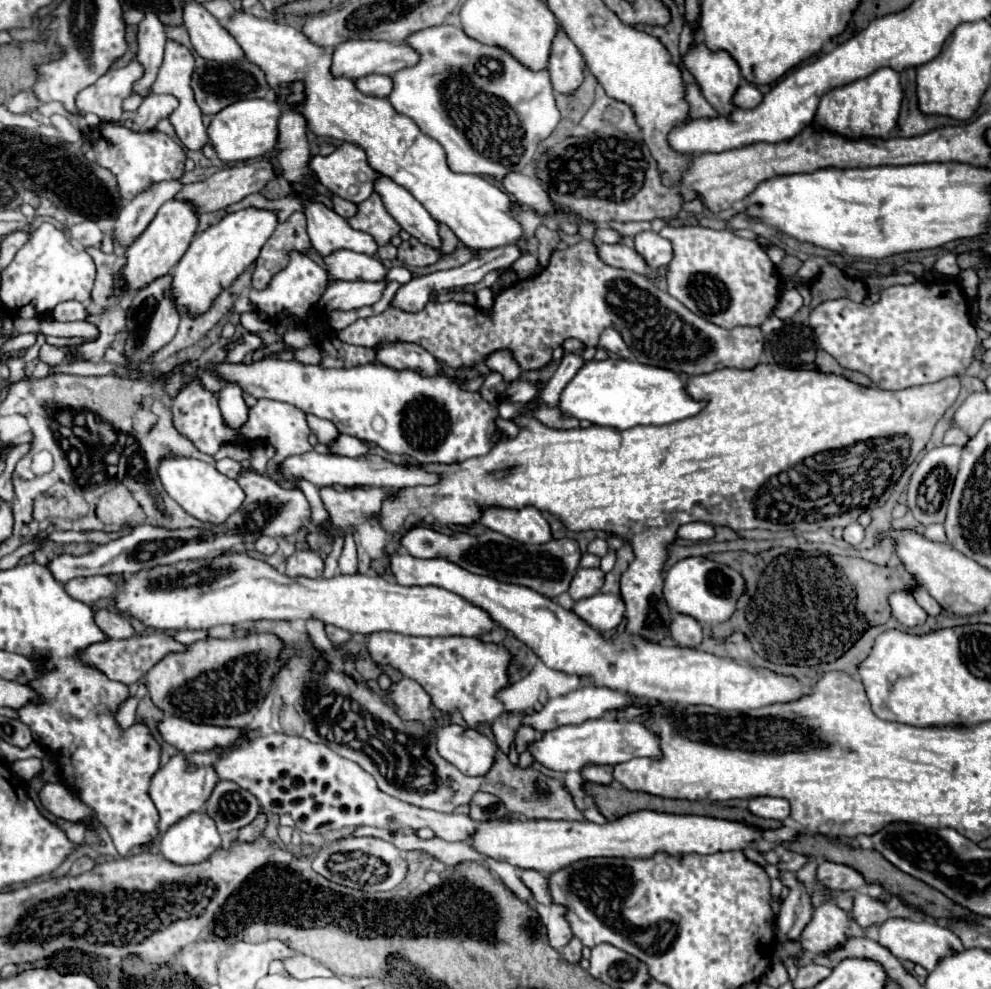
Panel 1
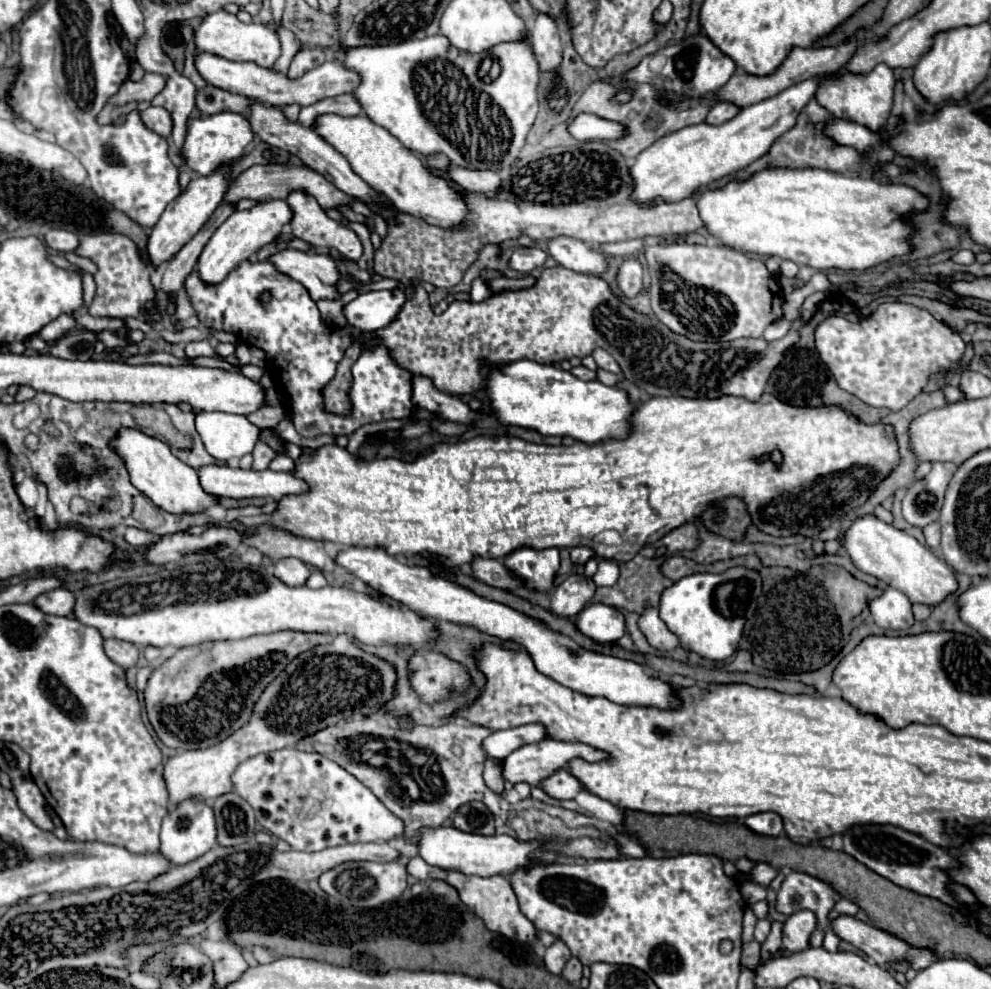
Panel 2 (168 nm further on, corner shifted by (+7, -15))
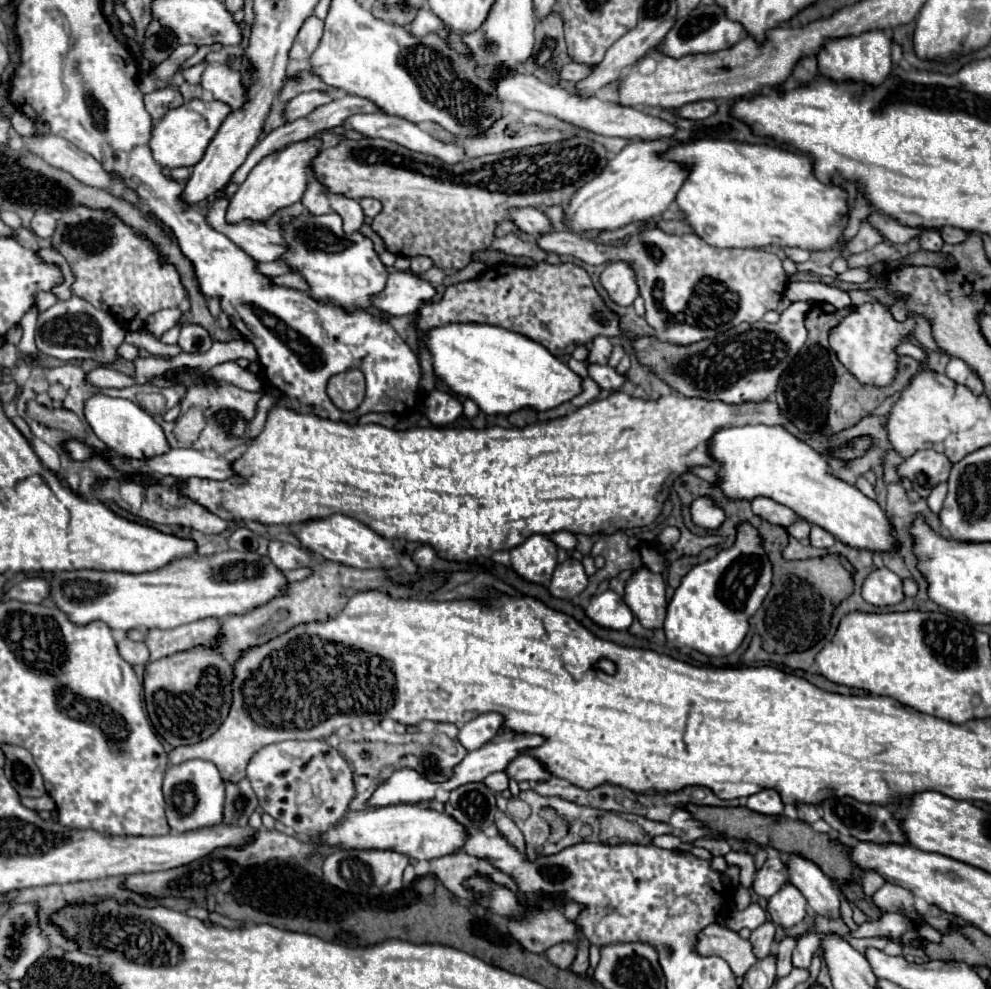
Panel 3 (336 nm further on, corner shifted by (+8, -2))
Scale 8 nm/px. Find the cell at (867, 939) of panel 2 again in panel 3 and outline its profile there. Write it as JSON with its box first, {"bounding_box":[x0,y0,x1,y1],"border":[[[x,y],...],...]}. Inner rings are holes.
{"bounding_box":[787,856,841,920],"border":[[[789,856],[787,868],[791,874],[791,884],[805,894],[807,904],[821,916],[837,920],[841,918],[839,892],[835,884],[809,860],[801,856]]]}

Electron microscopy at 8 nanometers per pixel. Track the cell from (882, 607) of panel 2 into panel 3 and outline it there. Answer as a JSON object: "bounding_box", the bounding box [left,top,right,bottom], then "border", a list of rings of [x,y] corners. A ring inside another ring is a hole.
{"bounding_box":[861,568,905,608],"border":[[[889,568],[873,570],[863,584],[861,596],[865,602],[869,602],[873,606],[881,606],[881,608],[895,606],[905,598],[903,596],[903,582]]]}

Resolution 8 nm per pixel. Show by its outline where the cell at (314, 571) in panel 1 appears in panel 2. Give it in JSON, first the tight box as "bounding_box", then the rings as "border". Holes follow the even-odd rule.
{"bounding_box":[274,559,310,587],"border":[[[280,559],[274,563],[274,575],[290,587],[304,585],[310,577],[310,569],[300,559]]]}

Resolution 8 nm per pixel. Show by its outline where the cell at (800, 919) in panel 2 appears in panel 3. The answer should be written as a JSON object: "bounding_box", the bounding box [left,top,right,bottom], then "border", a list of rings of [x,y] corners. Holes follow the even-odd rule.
{"bounding_box":[767,884,807,930],"border":[[[787,884],[773,898],[769,898],[767,912],[777,926],[789,930],[807,916],[807,902],[805,896],[793,884]]]}

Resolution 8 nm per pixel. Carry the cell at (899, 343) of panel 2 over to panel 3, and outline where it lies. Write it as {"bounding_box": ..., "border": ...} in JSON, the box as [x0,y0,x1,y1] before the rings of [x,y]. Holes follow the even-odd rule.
{"bounding_box":[829,302,913,386],"border":[[[879,302],[863,304],[829,330],[829,346],[837,354],[839,362],[849,370],[849,374],[853,374],[861,384],[889,386],[897,376],[897,346],[909,342],[913,330],[913,316],[907,316],[903,322],[899,322],[893,318],[889,306],[883,306]]]}

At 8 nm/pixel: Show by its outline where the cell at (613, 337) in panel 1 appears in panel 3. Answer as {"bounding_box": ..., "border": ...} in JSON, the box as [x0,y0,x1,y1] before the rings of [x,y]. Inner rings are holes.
{"bounding_box":[587,336,613,364],"border":[[[597,336],[593,340],[593,348],[589,352],[589,358],[587,362],[597,362],[597,364],[607,364],[607,358],[611,356],[611,350],[613,350],[613,344],[607,336]]]}

